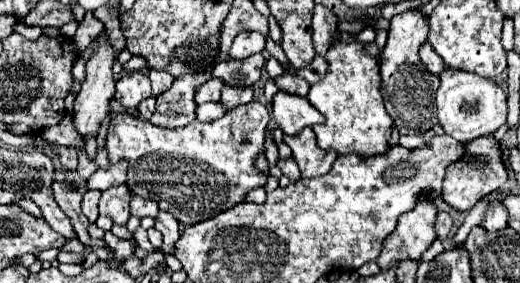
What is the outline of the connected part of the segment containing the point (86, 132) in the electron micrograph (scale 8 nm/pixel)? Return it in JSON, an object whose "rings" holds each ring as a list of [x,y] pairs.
{"rings":[[[101,34],[101,44],[95,50],[95,54],[91,56],[91,60],[87,62],[87,80],[83,82],[75,104],[73,104],[73,122],[75,122],[75,130],[81,134],[83,144],[81,146],[71,146],[73,150],[79,150],[85,146],[85,138],[87,136],[97,136],[101,122],[109,116],[111,112],[111,100],[113,100],[113,92],[115,92],[115,80],[113,80],[113,72],[111,66],[115,62],[117,54],[111,50],[111,46],[105,40],[105,34]]]}

